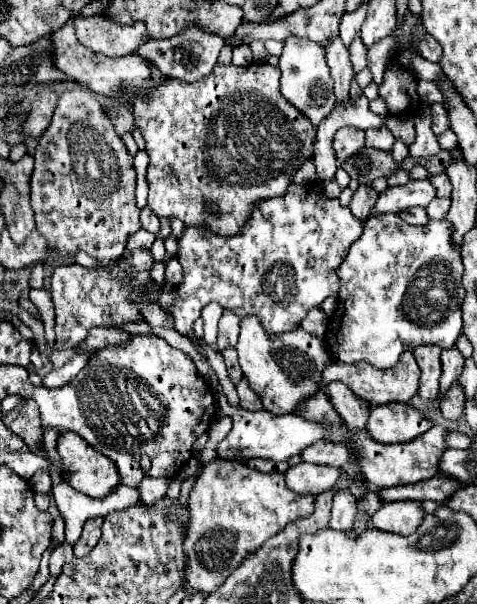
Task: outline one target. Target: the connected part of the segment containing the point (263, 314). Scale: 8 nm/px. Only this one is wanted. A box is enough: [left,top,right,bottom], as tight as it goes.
[164,185,362,339]

